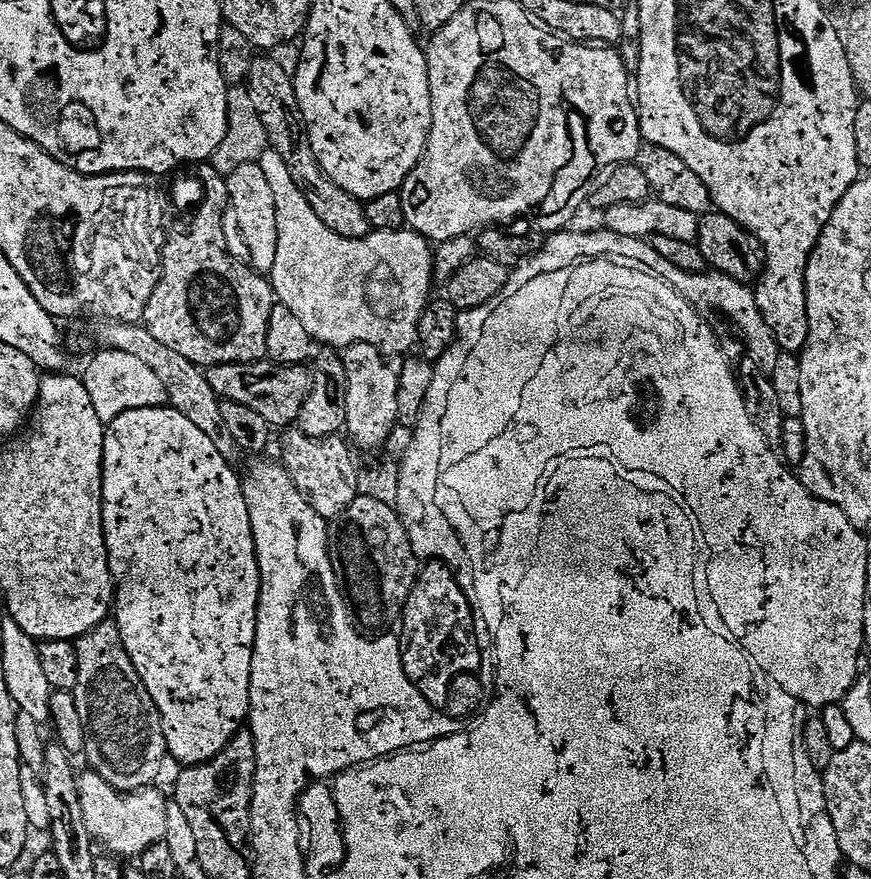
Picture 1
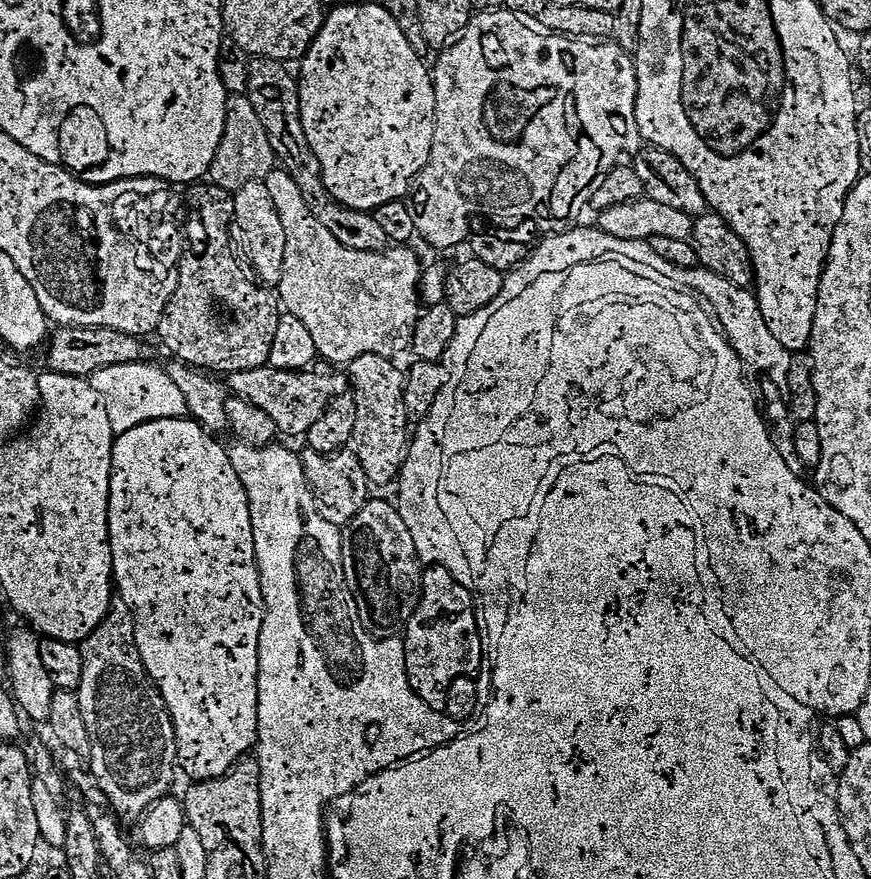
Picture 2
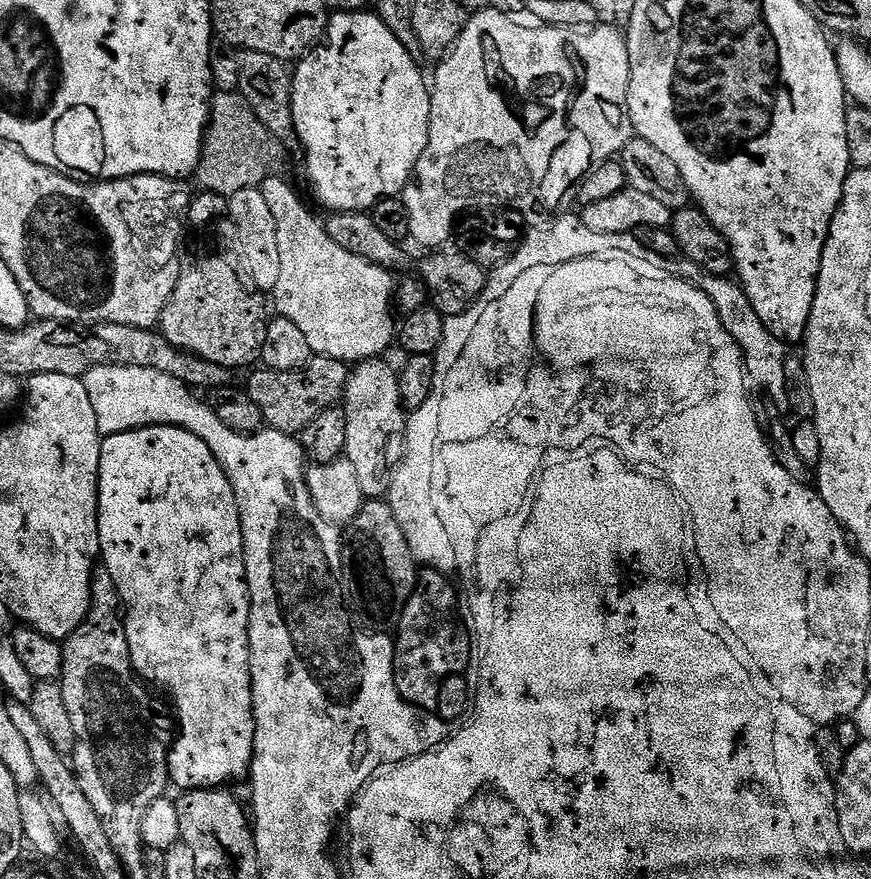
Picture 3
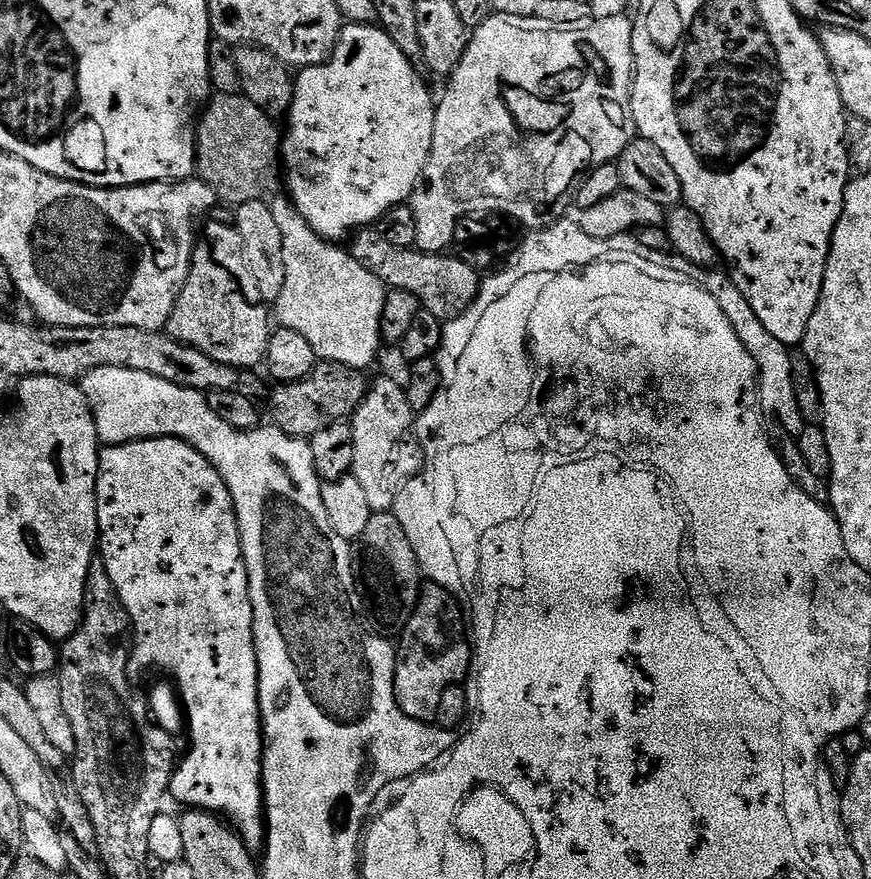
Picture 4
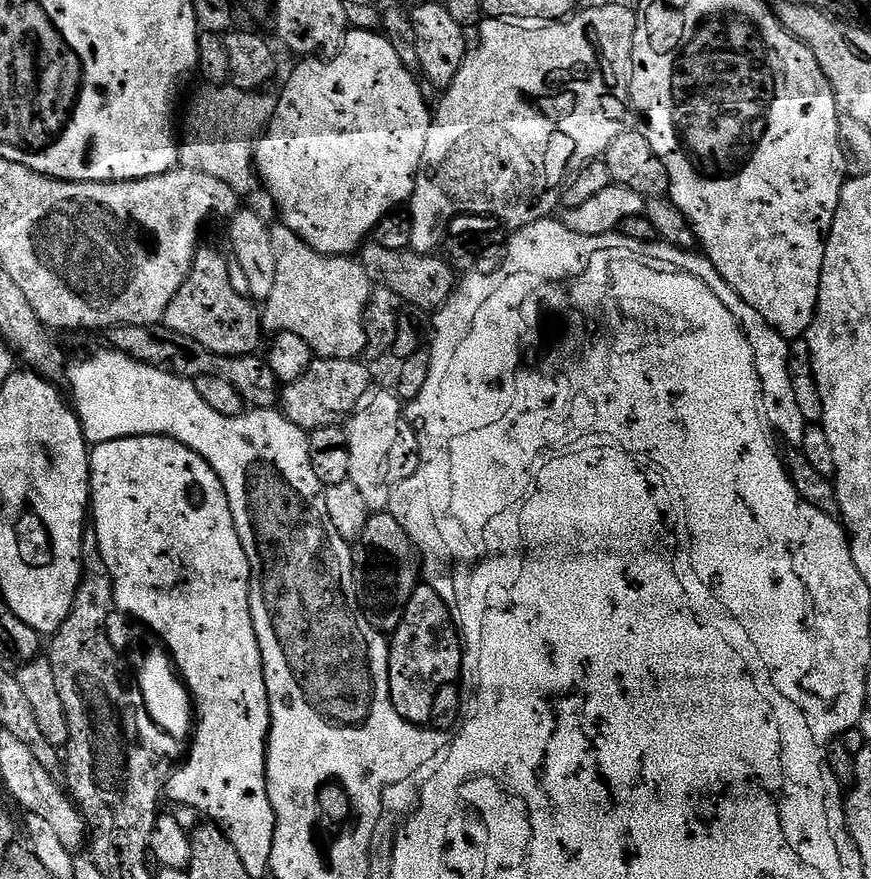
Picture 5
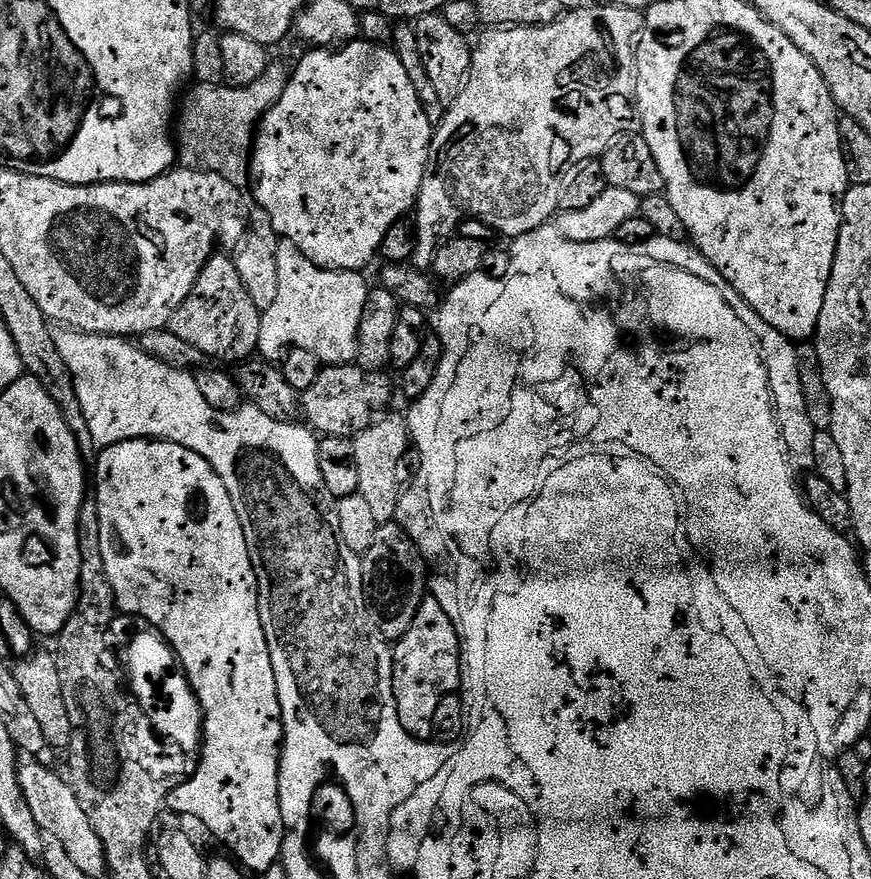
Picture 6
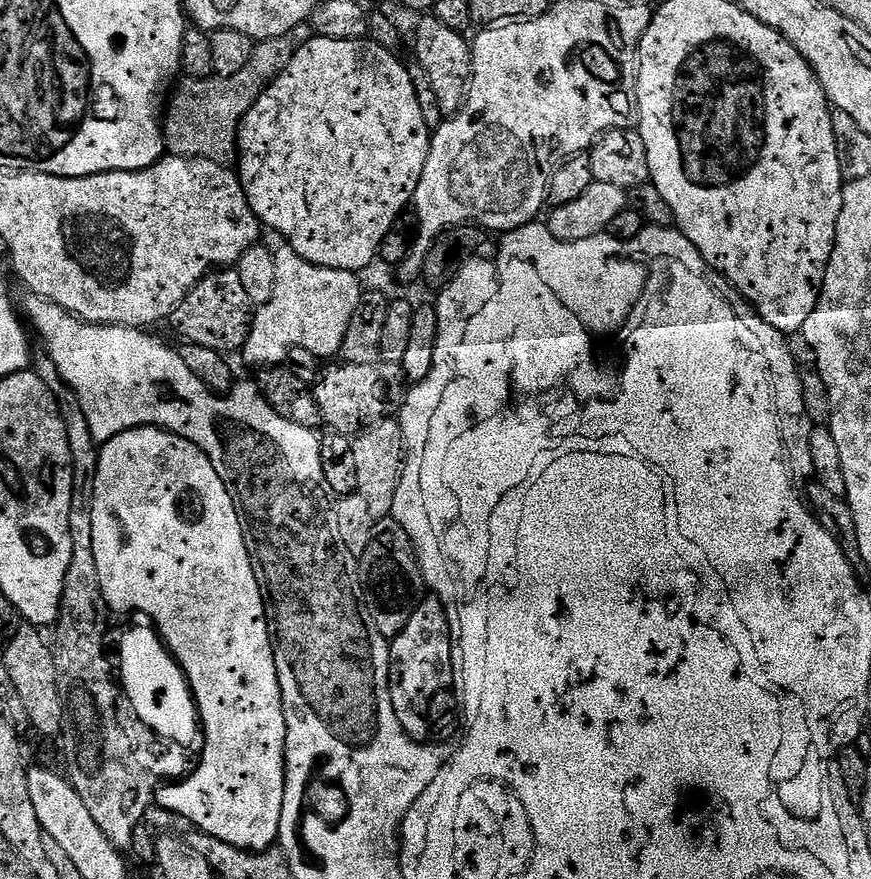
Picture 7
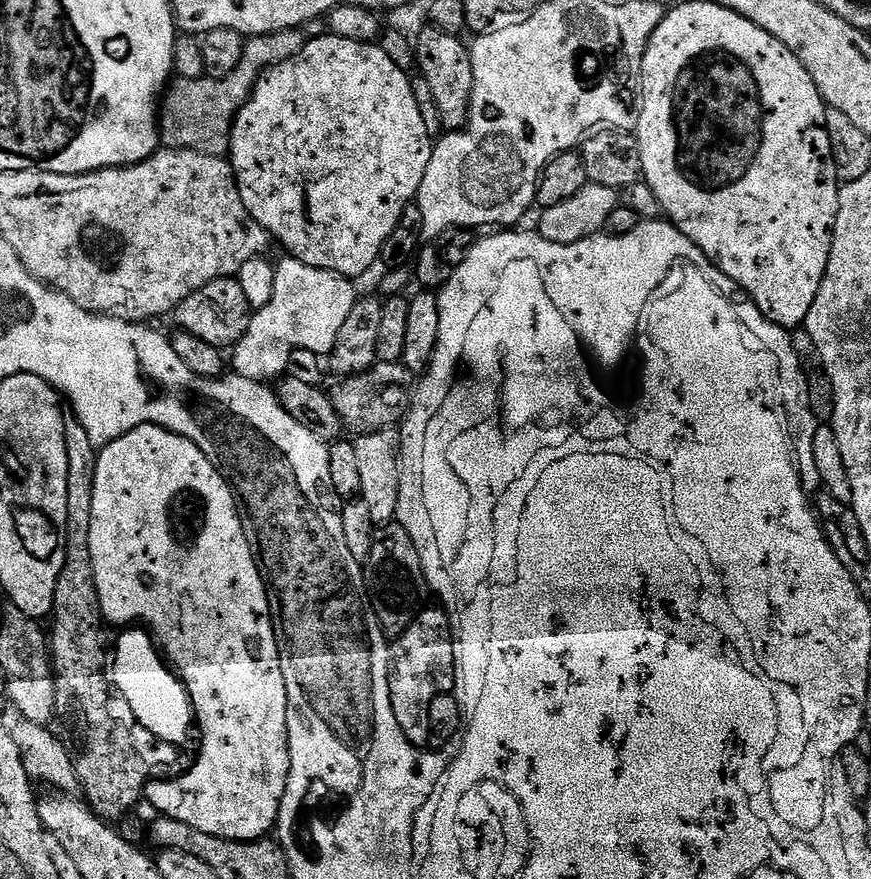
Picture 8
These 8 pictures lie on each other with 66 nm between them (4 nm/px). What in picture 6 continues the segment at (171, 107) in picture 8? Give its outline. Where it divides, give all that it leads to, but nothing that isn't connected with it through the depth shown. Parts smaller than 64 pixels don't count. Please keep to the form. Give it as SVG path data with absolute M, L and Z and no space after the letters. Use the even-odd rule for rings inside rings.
M272 62L253 80L196 84L188 93L185 91L184 101L182 96L174 116L174 143L179 159L187 167L216 172L236 188L247 189L254 133L261 116L282 94L289 75L289 65Z

